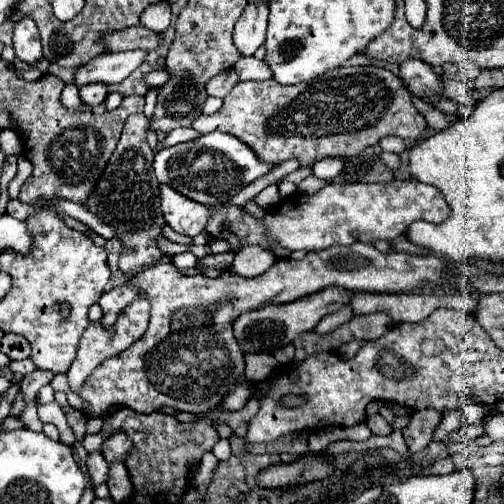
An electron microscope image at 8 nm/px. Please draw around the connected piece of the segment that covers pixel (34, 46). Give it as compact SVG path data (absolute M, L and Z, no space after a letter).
M24 16L14 24L14 50L16 56L28 64L34 64L42 58L38 28L30 16Z

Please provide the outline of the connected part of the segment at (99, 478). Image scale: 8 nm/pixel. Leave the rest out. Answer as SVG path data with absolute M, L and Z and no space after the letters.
M92 452L92 456L88 456L86 466L88 466L88 474L90 474L94 486L106 484L106 480L108 480L108 464L104 462L102 452Z

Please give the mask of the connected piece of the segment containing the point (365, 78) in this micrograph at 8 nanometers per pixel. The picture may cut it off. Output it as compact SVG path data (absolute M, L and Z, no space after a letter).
M358 66L358 68L336 68L330 76L316 78L314 82L300 82L294 86L282 86L274 78L270 80L246 80L238 82L234 90L224 98L224 106L216 114L202 114L192 122L192 128L200 134L208 134L214 130L226 132L244 140L264 160L266 164L280 166L286 160L296 158L302 168L312 166L322 158L352 158L358 156L364 148L374 146L384 136L400 136L414 144L420 134L426 130L424 118L412 106L408 98L406 84L394 76L390 70L380 66Z

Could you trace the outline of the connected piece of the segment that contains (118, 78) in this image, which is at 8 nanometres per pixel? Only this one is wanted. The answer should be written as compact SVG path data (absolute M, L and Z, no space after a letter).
M142 48L114 52L114 54L100 54L94 60L90 60L88 64L78 68L76 86L84 86L84 84L92 84L92 82L118 84L144 62L146 54L148 52L144 52Z

